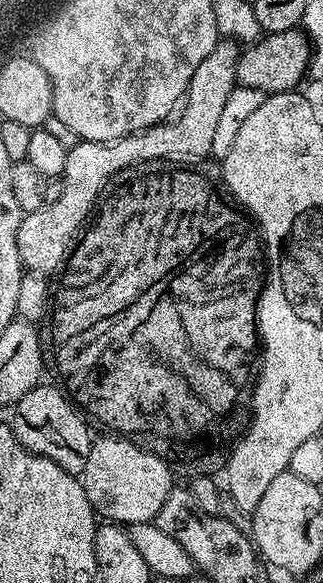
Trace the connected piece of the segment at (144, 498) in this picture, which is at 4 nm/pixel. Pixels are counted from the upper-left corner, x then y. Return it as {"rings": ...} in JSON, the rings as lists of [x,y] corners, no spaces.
{"rings":[[[107,434],[104,440],[96,439],[89,450],[89,462],[81,474],[83,489],[91,507],[104,521],[120,526],[150,524],[165,506],[165,498],[173,491],[173,469],[160,456],[139,448],[132,440]]]}

